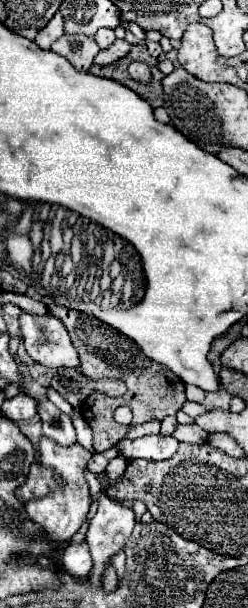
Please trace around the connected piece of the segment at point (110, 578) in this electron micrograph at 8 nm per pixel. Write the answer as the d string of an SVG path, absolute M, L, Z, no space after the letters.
M111 563L105 565L105 575L103 575L103 589L106 592L112 592L117 585L117 573L115 573L115 567Z

